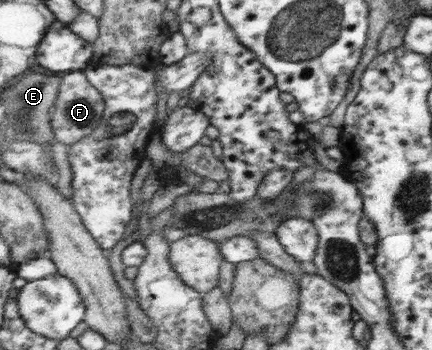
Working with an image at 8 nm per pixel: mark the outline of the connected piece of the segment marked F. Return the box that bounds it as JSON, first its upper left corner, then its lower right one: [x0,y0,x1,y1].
[52,70,107,146]

